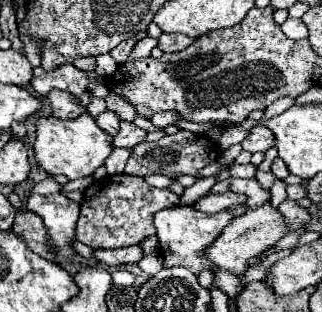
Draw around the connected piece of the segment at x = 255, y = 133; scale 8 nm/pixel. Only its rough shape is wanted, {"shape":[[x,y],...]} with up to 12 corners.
{"shape":[[256,125],[242,141],[242,149],[256,153],[274,145],[268,127]]}

